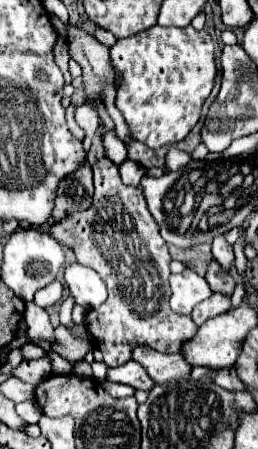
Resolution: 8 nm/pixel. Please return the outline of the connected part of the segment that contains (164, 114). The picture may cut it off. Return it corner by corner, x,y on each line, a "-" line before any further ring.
153,26
139,36
117,40
109,56
115,72
121,76
117,108
125,116
131,136
153,150
181,142
197,124
201,106
215,82
217,68
211,36
193,26

